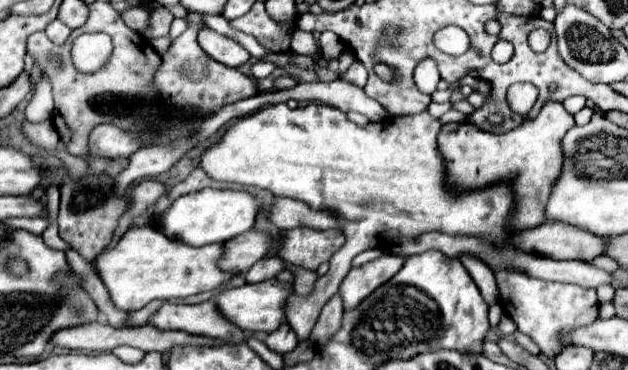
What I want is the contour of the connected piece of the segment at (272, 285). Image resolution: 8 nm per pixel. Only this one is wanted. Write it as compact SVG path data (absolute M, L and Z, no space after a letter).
M277 279L265 281L265 283L255 283L255 285L243 285L237 289L223 289L213 301L219 309L219 313L231 321L233 325L237 325L241 331L245 333L269 333L273 331L281 321L285 321L283 315L283 303L289 297L289 293L293 291L291 283L281 283Z

